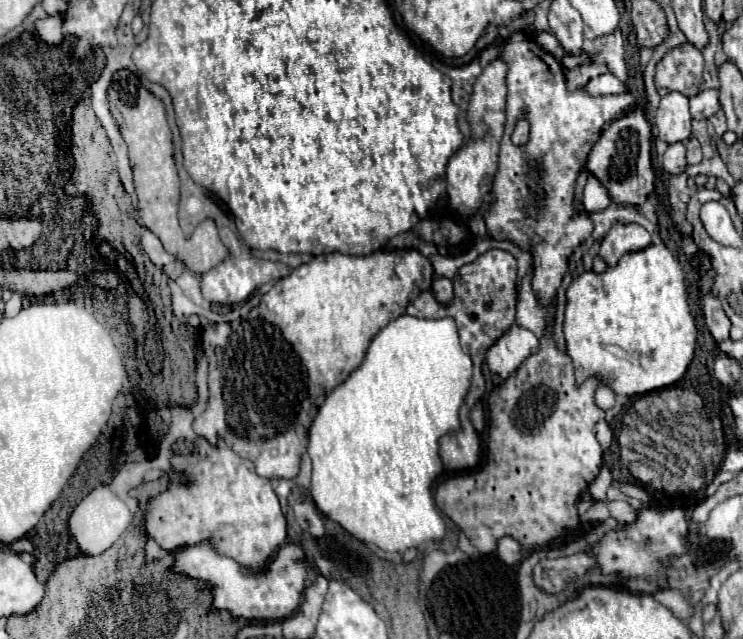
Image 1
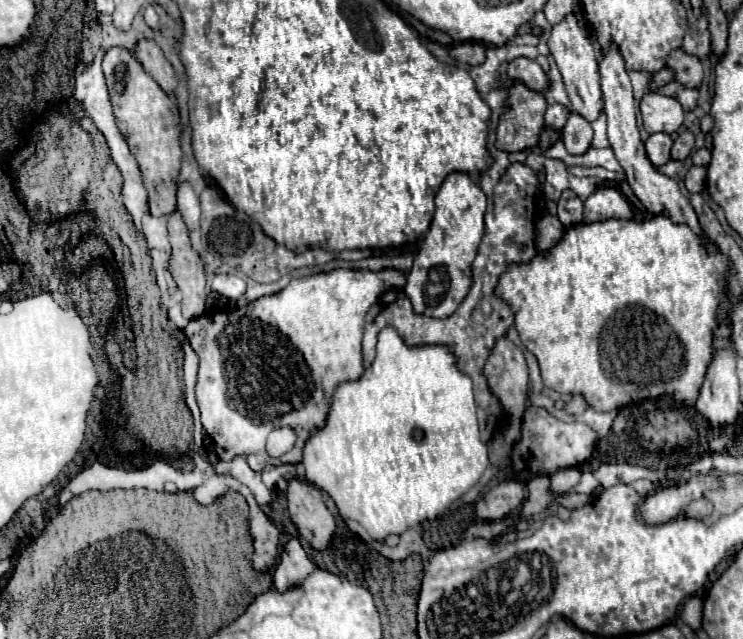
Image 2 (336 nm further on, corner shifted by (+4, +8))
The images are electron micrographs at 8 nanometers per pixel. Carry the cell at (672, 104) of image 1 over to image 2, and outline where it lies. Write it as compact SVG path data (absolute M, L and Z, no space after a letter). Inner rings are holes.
M648 92L642 96L640 112L642 112L642 124L648 134L654 132L672 134L682 126L684 120L684 110L680 102L676 98L658 92Z

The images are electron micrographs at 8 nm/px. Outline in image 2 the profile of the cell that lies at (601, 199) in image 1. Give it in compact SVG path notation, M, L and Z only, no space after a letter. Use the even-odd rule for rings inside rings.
M570 114L566 126L562 128L562 138L570 154L584 154L592 140L590 122L580 114Z

